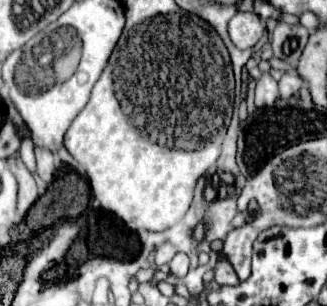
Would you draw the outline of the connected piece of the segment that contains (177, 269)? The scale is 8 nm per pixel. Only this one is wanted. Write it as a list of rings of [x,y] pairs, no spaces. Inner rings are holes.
[[[183,252],[175,254],[175,258],[169,262],[169,268],[171,268],[171,274],[173,276],[177,276],[177,278],[185,276],[187,270],[189,270],[189,256],[183,254]]]

